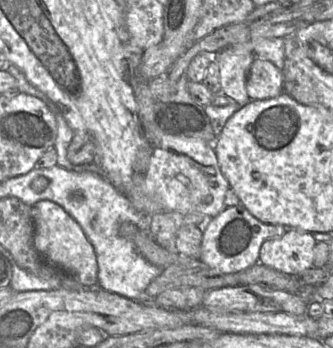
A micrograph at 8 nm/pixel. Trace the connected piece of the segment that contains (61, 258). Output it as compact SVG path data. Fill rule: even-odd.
M43 200L31 207L33 245L43 259L74 277L87 288L98 285L98 265L93 246L79 224L58 204Z

